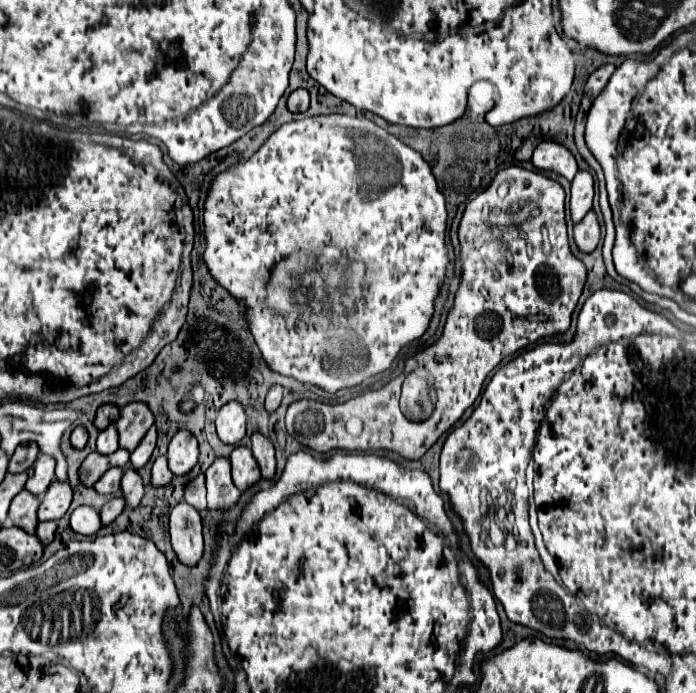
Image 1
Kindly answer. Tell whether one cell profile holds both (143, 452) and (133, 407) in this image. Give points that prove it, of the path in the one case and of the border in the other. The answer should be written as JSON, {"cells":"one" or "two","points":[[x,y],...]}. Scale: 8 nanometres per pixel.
{"cells":"two","points":[[131,453],[141,444],[141,441],[144,439],[144,436],[146,435],[146,432],[148,432],[148,430],[154,426]]}

